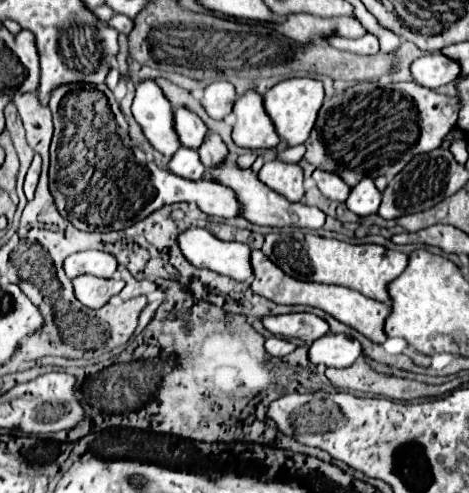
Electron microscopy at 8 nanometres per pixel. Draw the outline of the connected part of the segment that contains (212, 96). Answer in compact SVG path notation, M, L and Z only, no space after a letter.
M217 81L205 89L201 105L211 119L225 119L231 113L235 101L237 101L235 87L227 81Z

